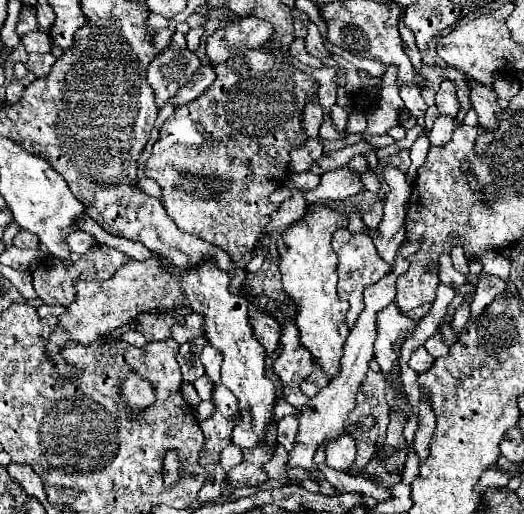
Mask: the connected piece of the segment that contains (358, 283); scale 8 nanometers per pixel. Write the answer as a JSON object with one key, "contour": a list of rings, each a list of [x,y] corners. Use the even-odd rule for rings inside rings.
{"contour":[[[339,228],[333,234],[333,250],[339,254],[339,284],[337,284],[337,292],[341,300],[347,300],[351,304],[349,312],[347,312],[347,326],[353,328],[353,322],[357,320],[357,316],[363,310],[363,290],[367,286],[373,286],[377,280],[381,280],[387,274],[387,264],[385,260],[381,260],[381,256],[377,256],[375,244],[367,234],[351,234],[345,228]]]}

